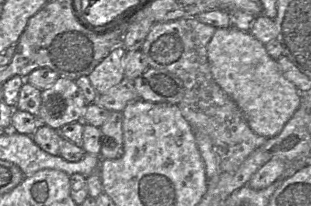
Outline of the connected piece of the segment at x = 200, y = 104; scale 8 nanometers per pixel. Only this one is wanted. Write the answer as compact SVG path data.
M196 17L154 23L141 52L152 68L170 72L184 85L184 97L178 104L194 132L208 135L219 157L222 171L234 172L268 138L256 134L238 105L213 78L207 55L207 45L217 28L200 22Z

